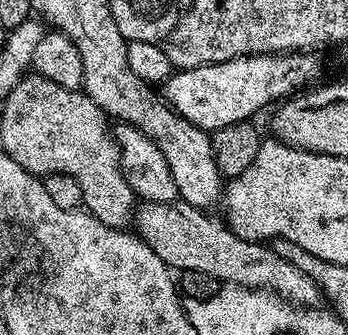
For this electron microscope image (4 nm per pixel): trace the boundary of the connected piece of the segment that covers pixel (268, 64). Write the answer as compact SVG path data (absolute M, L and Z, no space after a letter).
M312 54L235 56L226 62L182 68L164 81L162 96L179 116L211 134L222 126L251 121L252 115L267 104L275 105L299 93L307 85L304 83L320 72L320 64L314 57Z

